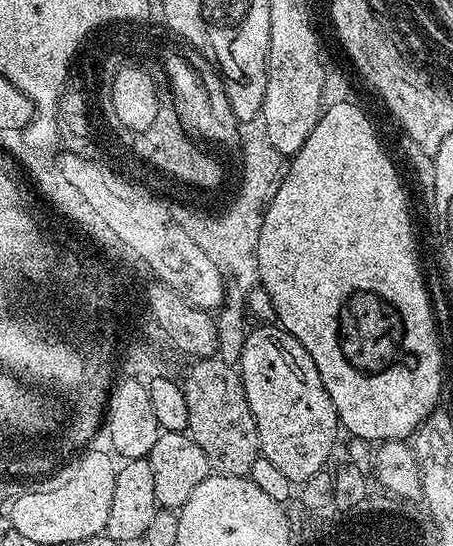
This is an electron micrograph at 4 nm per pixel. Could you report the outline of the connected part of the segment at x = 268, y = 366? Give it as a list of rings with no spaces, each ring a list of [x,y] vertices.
[[[282,326],[274,327],[252,327],[248,331],[237,371],[245,386],[249,410],[253,410],[253,418],[257,422],[261,455],[269,458],[269,462],[273,462],[277,470],[283,471],[285,478],[302,482],[328,467],[327,459],[335,448],[335,439],[341,433],[341,425],[333,406],[333,398],[329,398],[329,390],[325,390],[325,382],[321,382],[321,374],[317,374],[317,366],[313,358],[309,358],[305,346],[301,346],[301,342],[297,342],[297,338]]]

